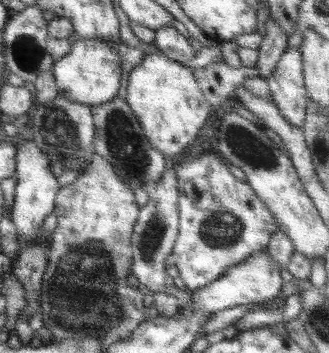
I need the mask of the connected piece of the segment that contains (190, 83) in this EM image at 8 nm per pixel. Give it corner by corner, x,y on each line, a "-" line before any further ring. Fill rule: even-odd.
162,52
146,54
129,73
125,102
138,118
148,141
164,155
174,156
186,152
195,143
200,129
209,126
212,120
211,106
203,98
193,72

